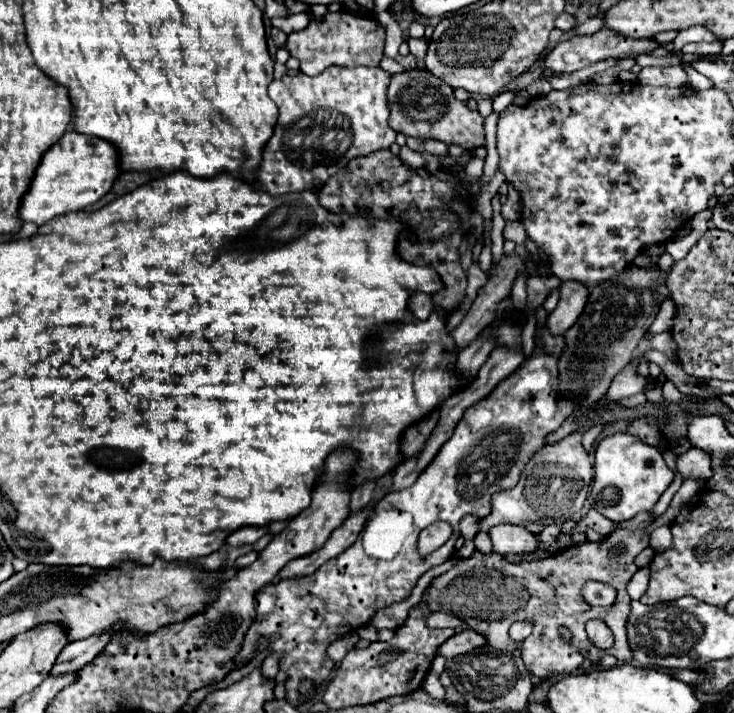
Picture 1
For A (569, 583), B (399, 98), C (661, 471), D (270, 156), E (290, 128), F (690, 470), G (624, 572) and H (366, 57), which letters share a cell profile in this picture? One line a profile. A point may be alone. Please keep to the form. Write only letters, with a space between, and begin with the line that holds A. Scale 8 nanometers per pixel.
A G
B
C
D E
F
H

